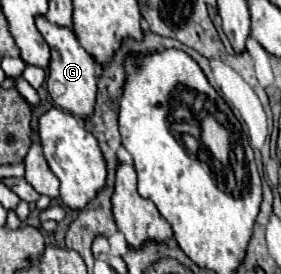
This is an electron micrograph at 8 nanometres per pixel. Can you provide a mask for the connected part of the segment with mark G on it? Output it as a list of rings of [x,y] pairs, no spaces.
[[[45,16],[37,18],[37,28],[43,34],[45,42],[51,48],[51,66],[49,66],[49,74],[47,74],[47,90],[53,98],[53,102],[77,116],[77,118],[89,118],[93,116],[93,108],[95,108],[95,100],[97,100],[97,64],[95,60],[87,54],[87,50],[77,42],[77,36],[71,28],[61,28],[55,24],[49,24],[49,20],[45,20]]]

